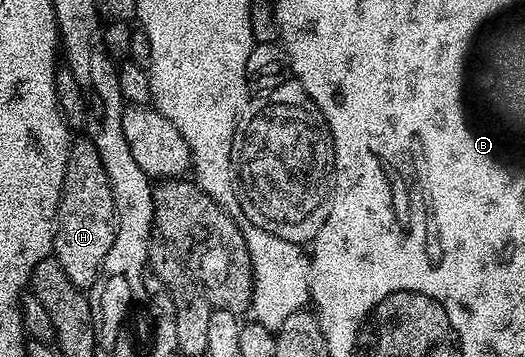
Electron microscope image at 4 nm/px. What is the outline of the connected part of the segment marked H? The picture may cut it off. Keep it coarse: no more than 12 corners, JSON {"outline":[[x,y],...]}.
{"outline":[[73,141],[54,257],[88,288],[114,244],[102,156]]}

